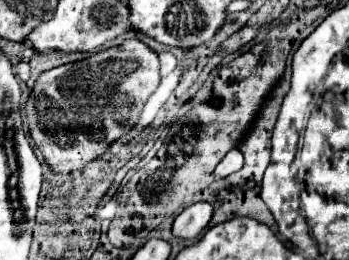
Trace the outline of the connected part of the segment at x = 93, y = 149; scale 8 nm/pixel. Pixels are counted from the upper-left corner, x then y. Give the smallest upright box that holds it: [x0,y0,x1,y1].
[26,41,160,173]

